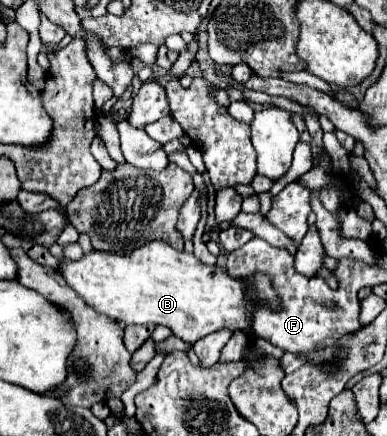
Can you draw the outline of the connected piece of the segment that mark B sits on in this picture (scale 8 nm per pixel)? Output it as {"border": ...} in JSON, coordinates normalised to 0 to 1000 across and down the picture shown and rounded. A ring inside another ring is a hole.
{"border":[[[390,553],[333,580],[276,580],[240,571],[204,599],[158,589],[147,622],[173,654],[189,658],[199,677],[251,718],[323,745],[426,745],[452,773],[488,787],[504,787],[576,750],[602,759],[638,755],[638,722],[654,695],[716,700],[716,677],[705,672],[690,635],[654,640],[664,672],[643,690],[633,681],[633,649],[597,640],[566,612],[514,603],[504,585],[452,576],[426,553]]]}

